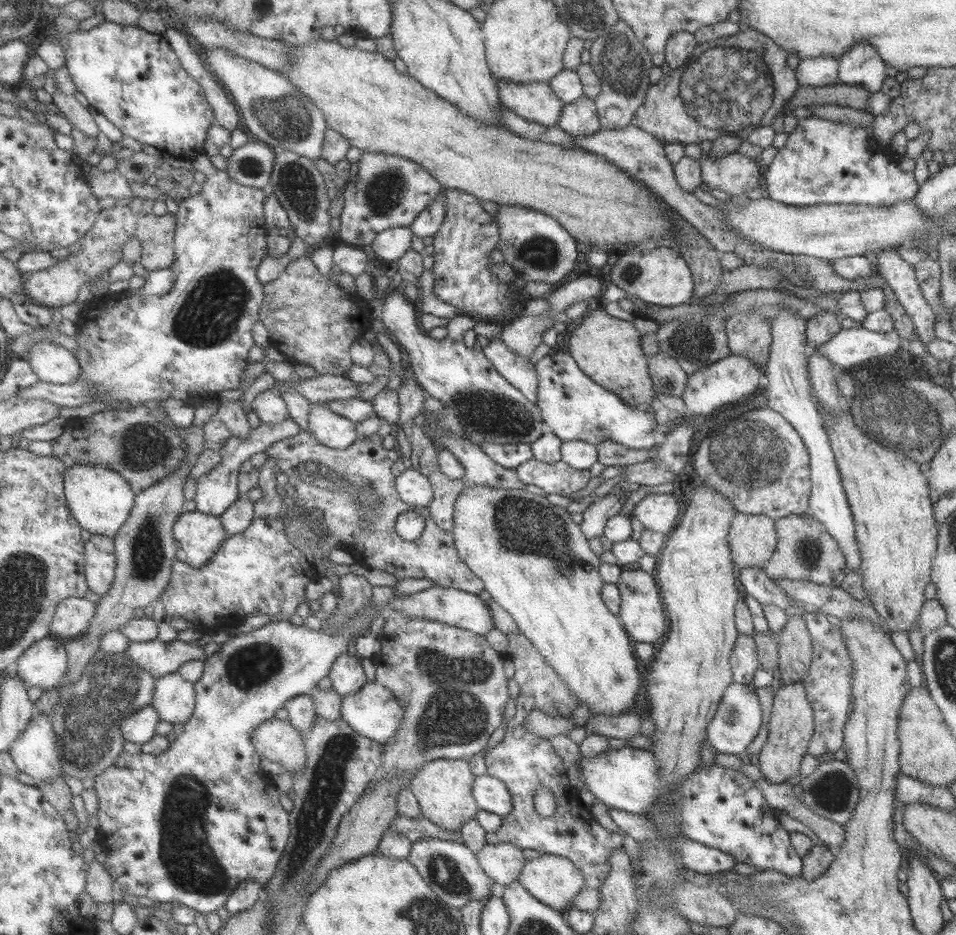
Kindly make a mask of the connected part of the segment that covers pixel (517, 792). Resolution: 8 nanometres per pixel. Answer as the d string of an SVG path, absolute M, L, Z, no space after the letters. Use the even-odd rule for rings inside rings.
M509 725L503 739L483 756L486 773L503 782L512 799L511 810L502 816L502 826L495 832L486 833L486 842L509 843L521 850L530 848L539 854L562 856L581 871L586 888L599 888L609 872L610 852L623 849L623 834L609 832L593 819L590 809L578 798L579 790L569 783L565 768L549 741L527 732L521 725ZM538 786L547 787L555 798L554 813L547 818L541 818L533 808L534 790Z

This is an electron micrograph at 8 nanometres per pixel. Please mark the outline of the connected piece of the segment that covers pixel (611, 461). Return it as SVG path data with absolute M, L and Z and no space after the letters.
M602 440L595 445L598 462L604 466L622 466L642 463L650 459L651 450L630 449L610 440Z

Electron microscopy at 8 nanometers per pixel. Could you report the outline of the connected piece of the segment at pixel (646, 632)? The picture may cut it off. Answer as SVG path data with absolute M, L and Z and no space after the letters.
M623 570L620 572L618 582L615 584L620 598L620 611L618 616L623 623L623 630L634 642L646 642L647 644L658 645L664 639L663 631L665 620L663 607L658 586L655 578L645 571Z

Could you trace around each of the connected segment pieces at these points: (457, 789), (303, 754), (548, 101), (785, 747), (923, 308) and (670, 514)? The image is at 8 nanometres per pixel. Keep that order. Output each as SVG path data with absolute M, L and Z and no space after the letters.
M437 759L419 769L410 788L420 803L422 814L445 830L459 830L480 810L474 800L472 786L474 775L466 759Z
M275 716L271 720L264 722L254 732L254 745L257 747L257 752L262 753L262 758L282 764L285 771L292 773L291 776L293 776L293 772L302 772L302 770L305 770L305 767L307 766L308 756L304 738L289 720L281 720Z
M496 80L502 106L532 123L557 126L559 112L565 104L556 98L546 82L513 84L507 80Z
M801 681L781 683L774 692L769 727L764 745L758 752L758 767L771 784L781 784L798 774L801 759L808 749L814 729L814 714Z
M888 246L875 252L878 253L876 263L878 272L897 297L898 303L910 316L919 341L929 342L935 338L933 329L937 321L936 316L921 294L914 268L897 256L896 248L897 246Z
M649 493L634 506L631 515L644 529L667 536L677 525L679 504L670 494Z

